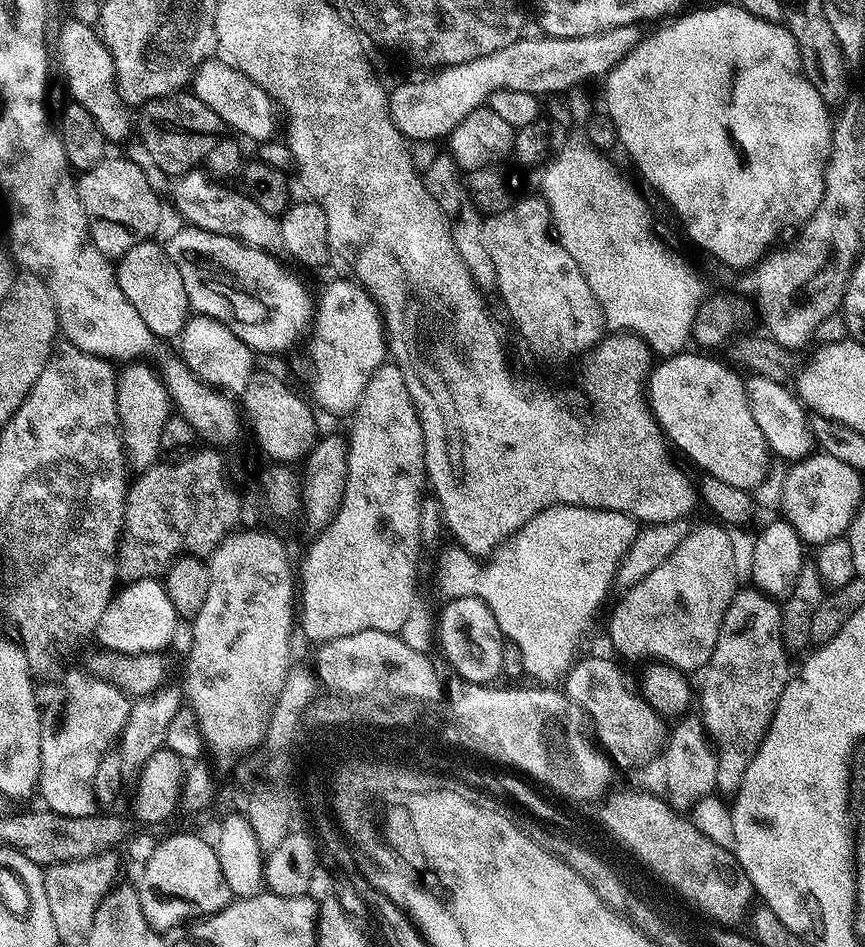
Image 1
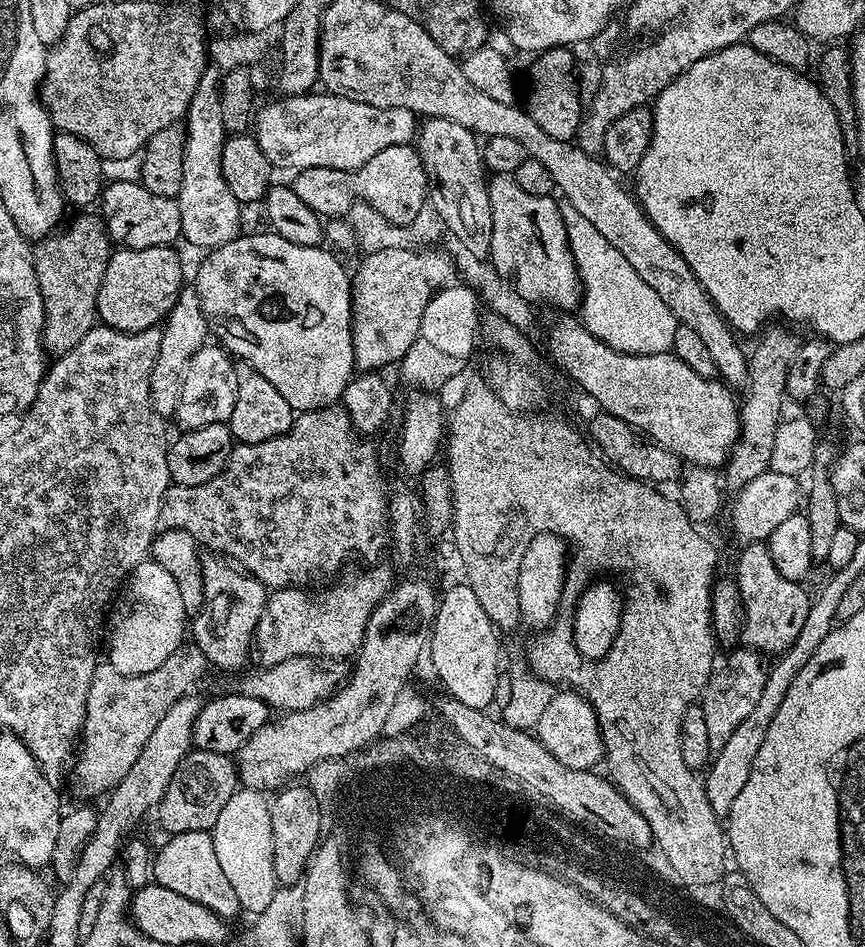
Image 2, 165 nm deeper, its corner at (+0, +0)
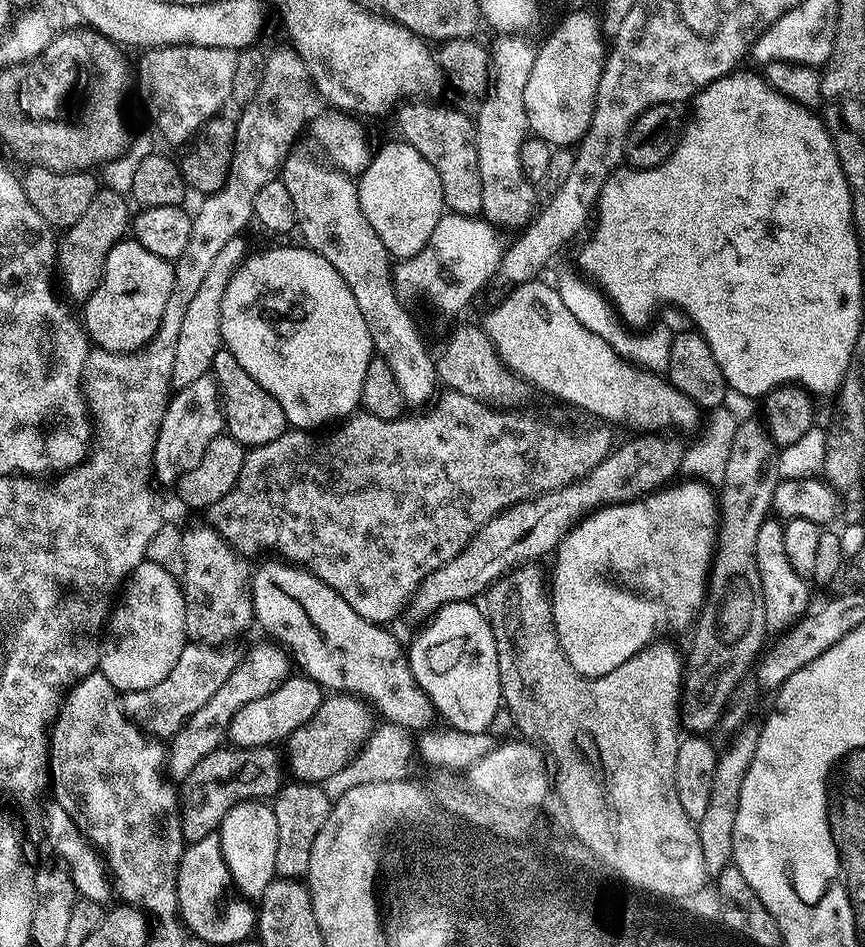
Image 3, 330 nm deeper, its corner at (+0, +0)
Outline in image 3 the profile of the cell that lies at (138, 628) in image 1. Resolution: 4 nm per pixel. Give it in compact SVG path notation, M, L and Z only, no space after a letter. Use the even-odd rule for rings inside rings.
M145 559L128 577L106 621L99 671L121 693L141 692L174 670L185 643L186 606L181 581Z

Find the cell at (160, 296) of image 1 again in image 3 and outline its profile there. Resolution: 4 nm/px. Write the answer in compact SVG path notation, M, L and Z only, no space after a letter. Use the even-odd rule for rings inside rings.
M135 239L121 240L110 250L100 284L83 305L82 323L89 341L101 352L137 352L154 338L173 286L174 267L169 261L150 254Z

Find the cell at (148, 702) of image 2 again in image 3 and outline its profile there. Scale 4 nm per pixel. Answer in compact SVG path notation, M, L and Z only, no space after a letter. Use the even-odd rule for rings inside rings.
M185 643L182 654L178 654L178 662L174 662L174 670L170 670L162 682L141 692L123 693L124 712L133 724L140 727L140 731L147 732L149 736L171 738L194 713L210 702L210 694L230 678L237 665L238 655L232 646L224 646L224 656L220 656L220 646Z

